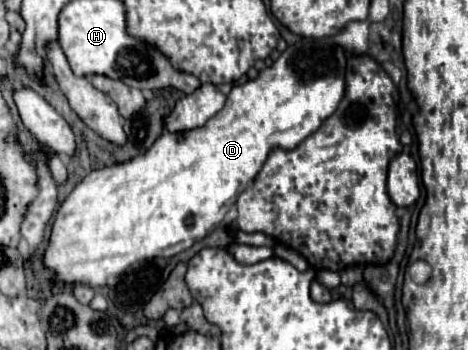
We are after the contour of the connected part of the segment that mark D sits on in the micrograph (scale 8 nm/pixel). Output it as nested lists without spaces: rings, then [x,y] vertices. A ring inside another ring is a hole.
[[[308,41],[304,43],[302,47],[296,47],[296,45],[290,45],[286,47],[286,51],[270,65],[266,67],[264,71],[258,73],[256,79],[252,81],[246,81],[244,85],[236,85],[232,87],[232,91],[228,93],[226,97],[226,103],[224,107],[206,121],[206,125],[198,127],[198,129],[192,129],[188,133],[184,133],[182,137],[176,137],[168,131],[164,131],[162,137],[158,137],[154,141],[154,145],[150,147],[150,151],[146,151],[144,155],[138,155],[136,159],[128,161],[128,163],[122,163],[122,165],[112,165],[112,167],[104,167],[104,169],[96,169],[92,171],[90,175],[86,175],[74,189],[72,193],[62,201],[58,213],[56,213],[56,219],[52,223],[52,231],[50,231],[50,241],[48,241],[48,247],[42,255],[42,265],[44,269],[52,275],[52,283],[54,285],[76,285],[76,283],[82,283],[82,285],[90,285],[90,287],[104,287],[106,285],[106,279],[108,277],[114,277],[114,275],[120,275],[124,273],[132,263],[136,261],[146,261],[146,259],[154,259],[154,257],[172,257],[172,255],[178,255],[180,251],[192,247],[196,241],[204,239],[212,227],[216,227],[218,223],[224,221],[224,215],[226,213],[220,213],[220,207],[230,207],[236,203],[238,195],[248,187],[248,183],[252,183],[252,179],[258,175],[258,171],[262,169],[268,153],[274,149],[274,147],[286,147],[286,149],[294,149],[298,143],[302,143],[310,133],[314,133],[322,121],[326,117],[330,117],[340,99],[344,97],[344,91],[346,91],[346,51],[336,45],[336,43],[330,43],[330,41]]]

